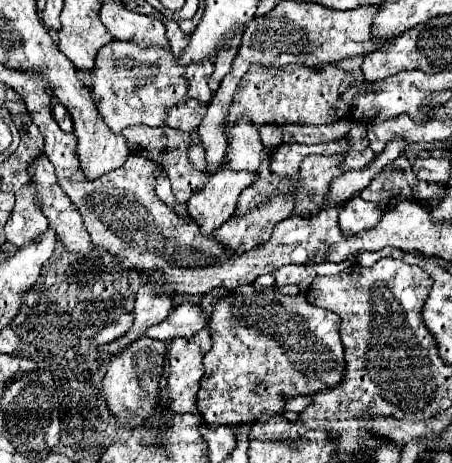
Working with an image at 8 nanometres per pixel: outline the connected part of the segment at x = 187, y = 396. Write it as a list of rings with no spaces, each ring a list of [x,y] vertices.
[[[205,326],[199,330],[199,334],[185,336],[185,338],[173,338],[171,348],[169,348],[169,358],[167,358],[167,390],[169,390],[169,408],[173,412],[187,412],[187,414],[199,414],[197,410],[197,390],[199,382],[203,376],[203,356],[211,348],[211,336],[209,328]]]

